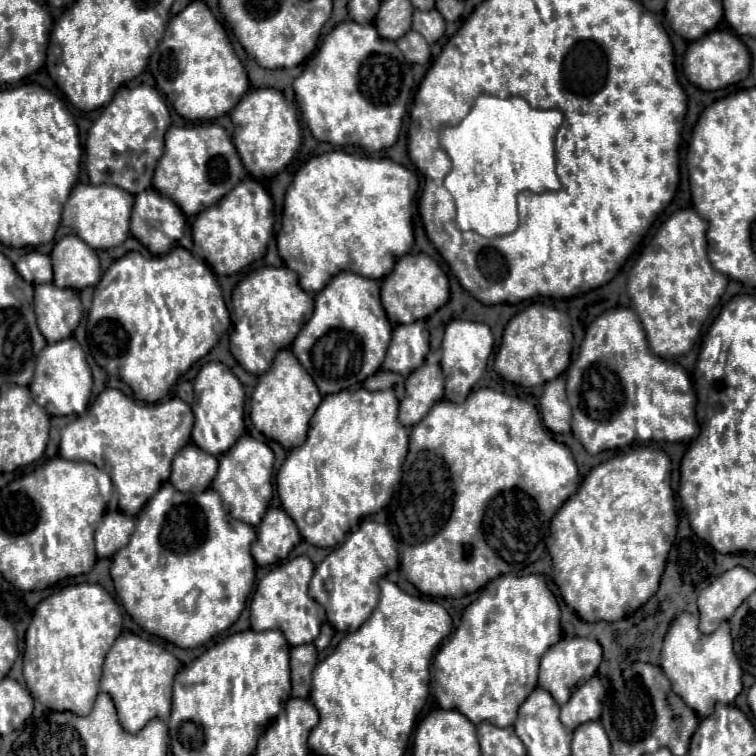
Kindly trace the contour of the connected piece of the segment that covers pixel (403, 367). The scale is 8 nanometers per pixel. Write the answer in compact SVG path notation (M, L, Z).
M424 321L400 325L396 329L382 369L408 377L412 371L422 367L428 351L428 333L424 331L422 323Z

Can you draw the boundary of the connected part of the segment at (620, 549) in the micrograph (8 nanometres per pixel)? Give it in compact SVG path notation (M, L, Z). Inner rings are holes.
M634 446L614 459L596 465L584 477L578 493L560 507L550 523L554 535L554 547L550 549L554 581L566 605L588 623L620 621L628 613L640 609L658 591L666 557L676 539L676 529L678 517L670 487L670 459L664 451Z

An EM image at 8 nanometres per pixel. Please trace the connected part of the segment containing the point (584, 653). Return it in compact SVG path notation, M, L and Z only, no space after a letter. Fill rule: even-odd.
M572 637L572 639L562 639L546 655L540 659L540 675L538 675L538 687L550 691L554 695L558 705L564 705L570 699L572 689L578 685L578 681L590 679L598 665L602 661L602 647L598 641L586 639L586 637Z

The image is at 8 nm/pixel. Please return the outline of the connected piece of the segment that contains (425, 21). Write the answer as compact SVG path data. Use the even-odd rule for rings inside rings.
M432 9L432 11L414 11L414 31L418 31L428 43L436 43L444 35L444 17Z

